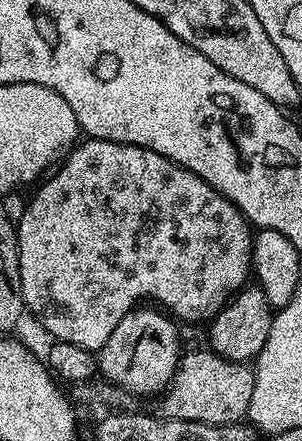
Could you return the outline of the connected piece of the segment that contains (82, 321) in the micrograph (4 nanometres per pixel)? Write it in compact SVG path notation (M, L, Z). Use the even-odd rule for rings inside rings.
M84 139L79 142L63 158L60 170L37 191L32 197L32 202L24 209L16 231L16 244L20 250L20 290L24 296L24 303L29 314L40 320L40 325L56 341L74 343L83 349L98 351L110 339L110 331L118 327L124 316L137 308L149 297L149 302L163 307L173 318L184 321L203 321L212 319L230 298L239 293L249 280L252 270L252 242L254 229L230 203L230 199L223 197L210 183L206 183L189 169L175 165L170 159L150 151L146 147L137 145L123 145L117 141L98 141Z

